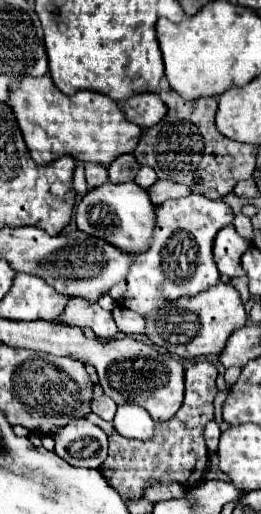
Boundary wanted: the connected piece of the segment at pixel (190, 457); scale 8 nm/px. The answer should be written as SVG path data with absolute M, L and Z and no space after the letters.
M200 360L186 368L186 396L182 408L168 422L155 425L154 438L148 442L128 440L120 434L110 436L110 452L102 464L102 474L108 484L124 498L140 498L144 488L152 482L178 482L186 488L196 486L208 466L208 448L204 444L204 426L214 418L214 396L216 396L216 366Z

